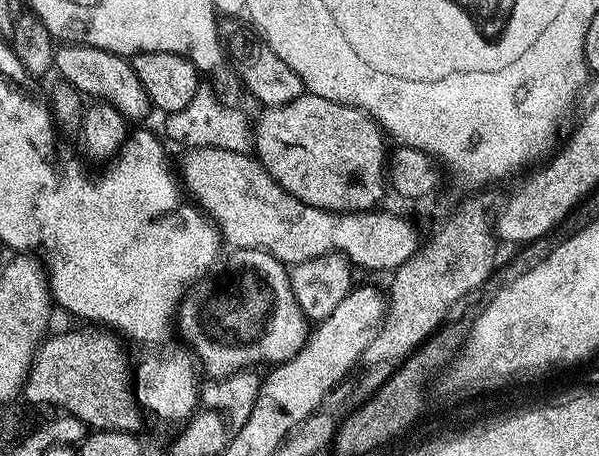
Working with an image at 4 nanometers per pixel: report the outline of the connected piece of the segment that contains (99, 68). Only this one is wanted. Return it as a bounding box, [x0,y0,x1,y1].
[55,45,151,121]

